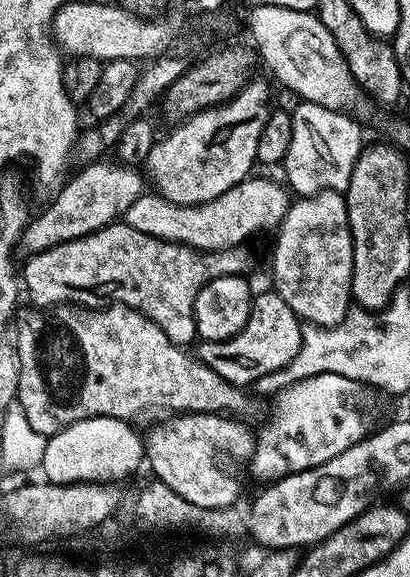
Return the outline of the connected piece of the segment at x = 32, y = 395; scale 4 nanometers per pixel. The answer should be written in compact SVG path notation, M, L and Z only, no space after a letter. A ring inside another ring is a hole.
M56 305L51 308L47 313L40 313L44 315L32 315L28 319L28 328L25 329L24 335L25 339L21 338L18 343L19 352L20 352L20 376L18 377L18 393L16 394L17 400L22 405L22 413L26 413L26 421L30 421L30 426L34 429L38 429L38 433L42 433L46 436L54 436L57 435L62 429L66 429L70 425L74 425L78 421L82 421L83 419L93 419L94 417L98 417L99 415L105 415L106 417L110 417L111 419L122 419L125 421L131 420L133 417L131 415L136 415L139 411L144 411L147 407L169 407L169 412L172 413L236 413L232 411L236 411L240 407L240 402L243 401L244 395L240 392L241 388L234 383L228 383L222 377L218 377L216 373L209 367L204 366L198 359L194 358L191 354L188 355L183 346L179 343L172 343L170 341L170 337L166 337L166 333L163 331L161 327L159 327L154 321L150 321L147 319L143 313L140 311L135 311L133 307L125 307L123 305L108 305L105 311L91 311L91 306L88 305Z

